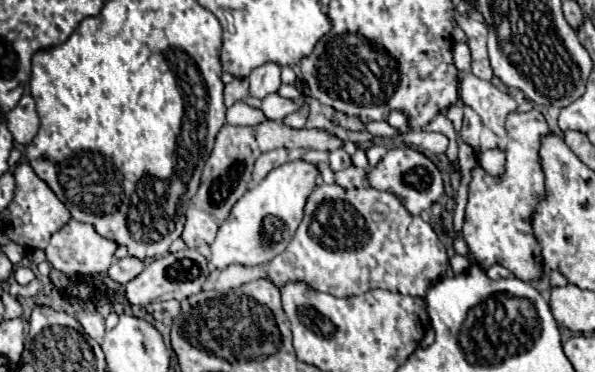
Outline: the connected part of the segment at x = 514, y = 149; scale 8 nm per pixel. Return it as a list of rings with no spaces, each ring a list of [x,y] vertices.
[[[538,109],[528,113],[512,113],[508,115],[508,123],[512,143],[508,143],[508,165],[504,175],[492,177],[482,167],[472,169],[462,233],[470,253],[476,257],[482,269],[504,265],[518,279],[538,281],[544,275],[544,267],[536,261],[536,255],[540,255],[540,243],[532,233],[532,219],[536,205],[546,195],[540,143],[544,135],[550,135],[550,127]]]

